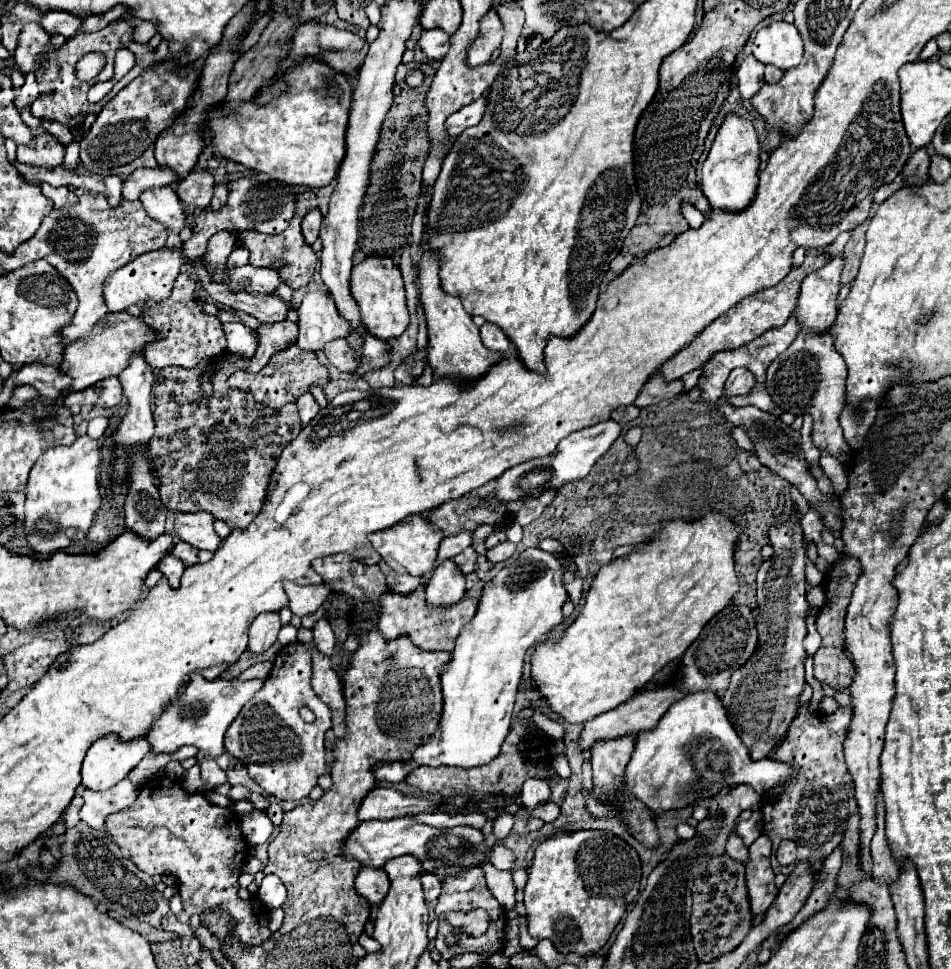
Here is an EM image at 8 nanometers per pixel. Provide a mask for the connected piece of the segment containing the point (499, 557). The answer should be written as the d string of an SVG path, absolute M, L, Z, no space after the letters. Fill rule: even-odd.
M504 541L492 549L488 549L486 557L492 561L492 563L502 563L502 561L508 561L516 551L516 545L512 541Z

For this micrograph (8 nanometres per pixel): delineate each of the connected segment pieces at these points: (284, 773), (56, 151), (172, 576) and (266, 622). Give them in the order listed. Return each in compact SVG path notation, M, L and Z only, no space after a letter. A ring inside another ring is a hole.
M302 643L286 645L272 667L264 687L242 707L240 715L226 731L226 751L246 765L250 777L276 799L302 801L308 797L318 777L330 773L326 763L324 733L332 727L332 709L314 695L310 687L312 659L310 649ZM306 705L314 711L314 723L304 723L298 709Z
M40 133L36 137L36 143L18 147L18 161L36 167L56 167L62 163L64 153L66 147L56 137L52 137L50 133Z
M166 555L156 567L158 567L158 571L162 571L162 575L168 579L168 583L170 583L172 587L178 587L180 575L182 575L182 571L184 571L184 563L180 563L180 559L176 559L176 557L172 557L172 555Z
M262 613L250 625L250 643L248 649L252 653L264 653L270 645L276 643L280 631L280 617L278 613Z

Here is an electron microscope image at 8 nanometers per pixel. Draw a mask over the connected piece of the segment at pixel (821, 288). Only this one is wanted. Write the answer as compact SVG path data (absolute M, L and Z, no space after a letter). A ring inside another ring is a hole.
M842 253L830 259L822 269L810 273L802 281L800 299L796 305L796 319L802 329L814 333L824 333L836 319L836 295L840 291L840 271L842 271Z

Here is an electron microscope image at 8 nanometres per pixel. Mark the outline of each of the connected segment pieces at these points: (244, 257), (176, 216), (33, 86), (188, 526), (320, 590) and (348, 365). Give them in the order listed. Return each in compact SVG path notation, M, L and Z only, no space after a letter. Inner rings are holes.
M240 243L234 245L234 251L230 253L228 261L226 261L226 269L236 269L249 263L249 251L245 247L240 247Z
M158 187L152 191L144 191L144 195L140 195L140 201L146 213L158 223L162 223L168 229L168 233L180 233L182 227L186 225L182 201L178 199L172 187Z
M30 72L26 75L25 83L19 89L19 95L16 96L14 104L18 111L22 111L24 108L29 107L39 97L38 85L34 72Z
M206 511L178 513L176 515L176 535L196 549L216 551L222 543L222 539L214 531L214 517Z
M284 583L284 591L288 595L288 607L290 607L292 615L298 615L298 617L314 613L322 605L322 601L330 595L330 587L326 583L316 585L316 587Z
M336 339L324 347L324 353L328 357L328 363L338 367L344 373L356 373L358 369L358 359L354 355L354 349L348 347L346 339Z

